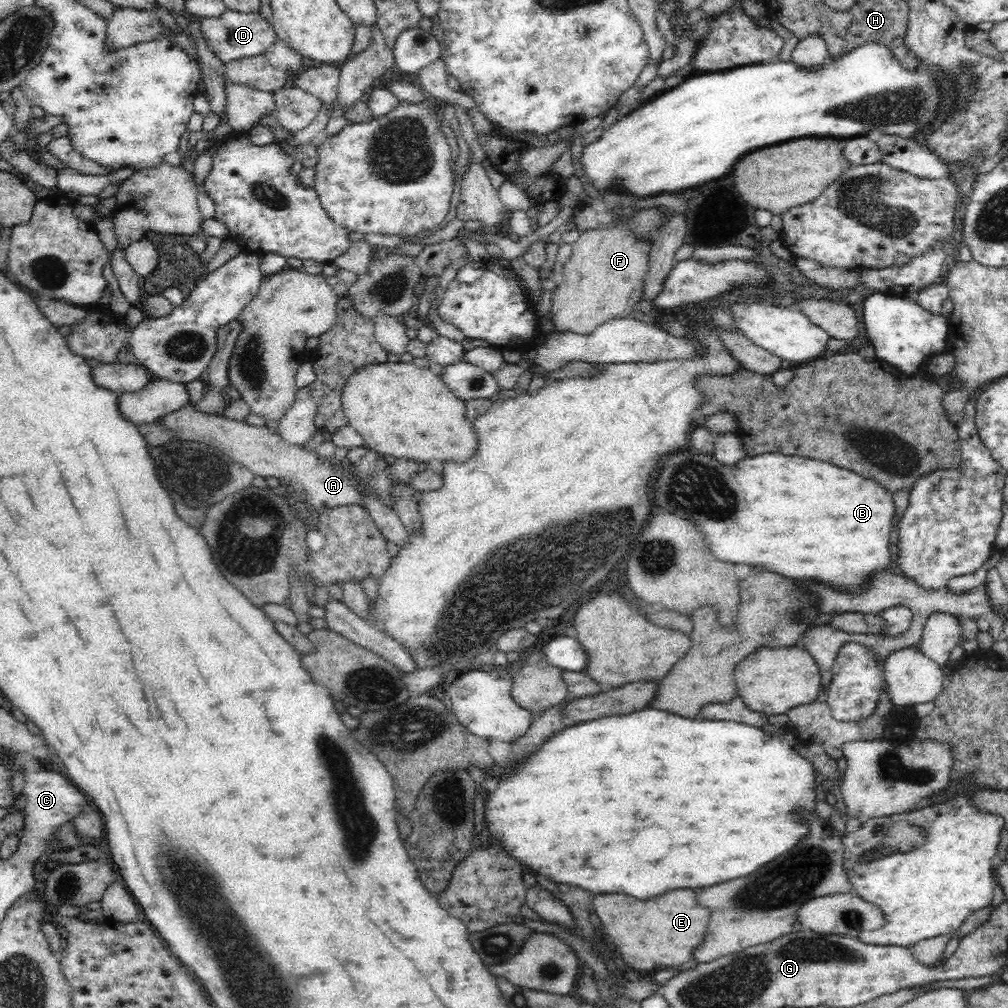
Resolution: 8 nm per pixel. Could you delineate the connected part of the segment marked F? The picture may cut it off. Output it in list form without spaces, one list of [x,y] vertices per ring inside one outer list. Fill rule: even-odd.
[[[609,223],[606,227],[581,232],[572,246],[548,312],[554,332],[590,336],[605,322],[632,316],[640,307],[643,278],[649,269],[651,247],[647,239],[635,238],[623,223]]]

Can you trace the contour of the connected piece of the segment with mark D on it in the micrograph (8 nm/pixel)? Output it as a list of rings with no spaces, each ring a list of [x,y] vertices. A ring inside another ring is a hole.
[[[227,9],[222,16],[204,17],[199,22],[199,33],[203,41],[225,65],[239,58],[262,54],[276,39],[275,31],[259,14],[242,14]]]

